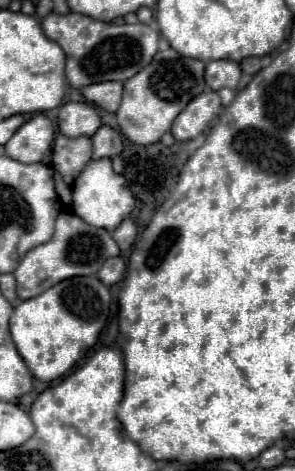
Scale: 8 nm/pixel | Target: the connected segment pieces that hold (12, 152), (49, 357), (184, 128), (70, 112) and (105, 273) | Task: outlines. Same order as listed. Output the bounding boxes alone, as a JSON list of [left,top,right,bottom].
[[6,114,54,164],[10,276,110,382],[172,90,220,140],[58,102,102,136],[96,256,126,286]]

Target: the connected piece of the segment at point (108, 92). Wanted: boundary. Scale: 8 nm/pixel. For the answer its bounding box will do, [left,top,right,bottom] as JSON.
[82,82,122,112]

